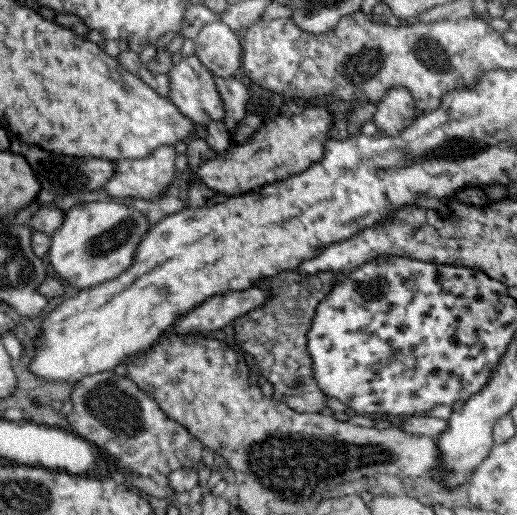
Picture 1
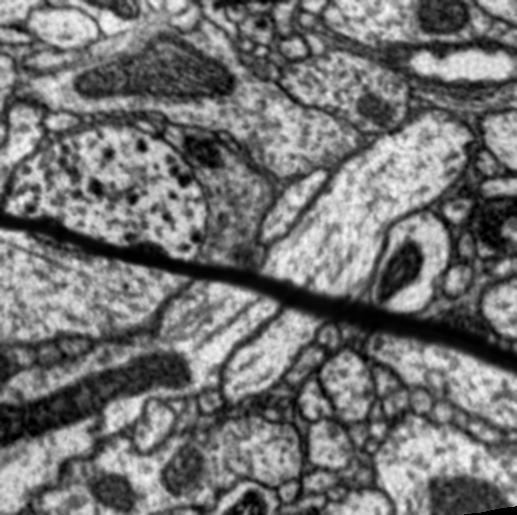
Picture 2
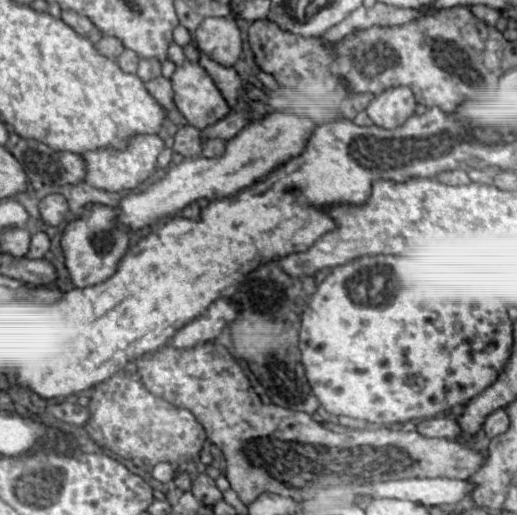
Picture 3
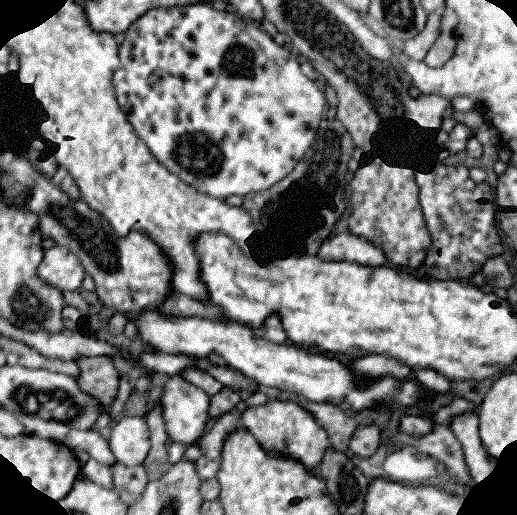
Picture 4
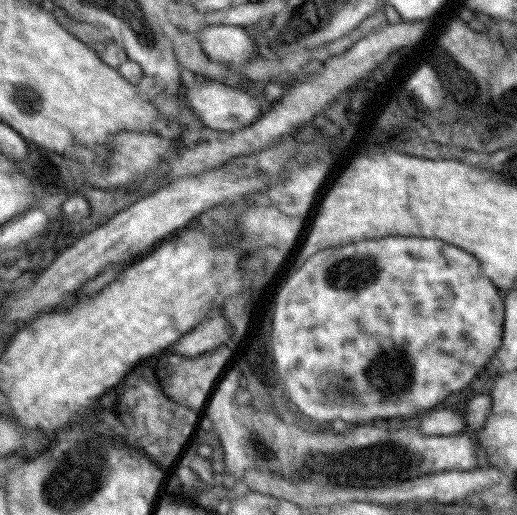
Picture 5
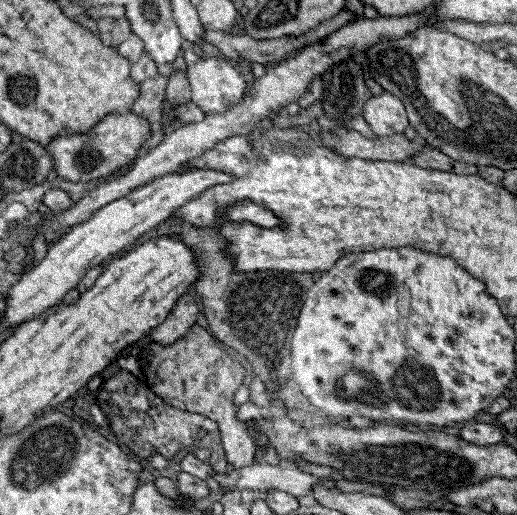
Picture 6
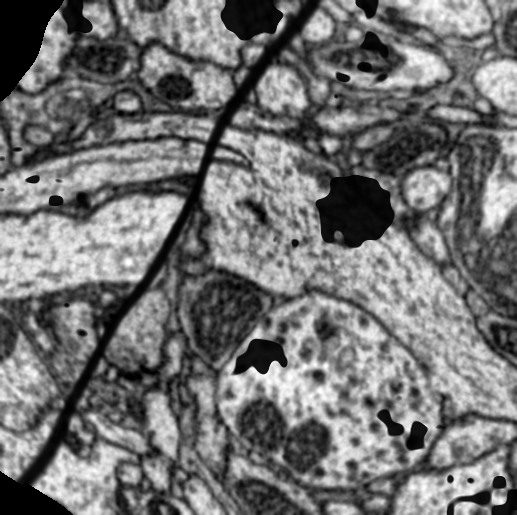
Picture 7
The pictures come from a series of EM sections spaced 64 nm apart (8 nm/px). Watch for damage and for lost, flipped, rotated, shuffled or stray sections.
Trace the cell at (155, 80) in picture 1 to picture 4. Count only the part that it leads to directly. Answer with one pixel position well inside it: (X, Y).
(211, 443)

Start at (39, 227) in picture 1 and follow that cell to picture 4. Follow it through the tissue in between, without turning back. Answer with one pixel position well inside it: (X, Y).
(363, 443)

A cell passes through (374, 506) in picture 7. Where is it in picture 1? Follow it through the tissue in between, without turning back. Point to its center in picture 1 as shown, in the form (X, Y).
(503, 432)

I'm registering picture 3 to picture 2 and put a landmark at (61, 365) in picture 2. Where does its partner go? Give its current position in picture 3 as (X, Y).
(476, 168)

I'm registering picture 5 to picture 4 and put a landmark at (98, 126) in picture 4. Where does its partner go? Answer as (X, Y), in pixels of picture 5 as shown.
(449, 213)

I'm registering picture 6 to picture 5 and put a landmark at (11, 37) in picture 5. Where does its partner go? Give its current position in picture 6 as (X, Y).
(16, 28)

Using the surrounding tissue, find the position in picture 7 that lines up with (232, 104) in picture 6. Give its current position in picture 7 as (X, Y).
(287, 112)

